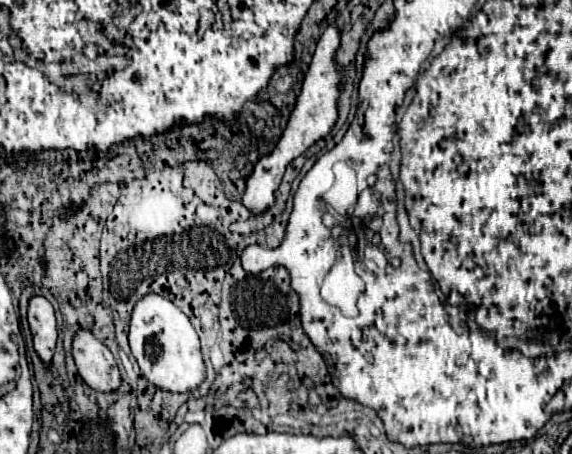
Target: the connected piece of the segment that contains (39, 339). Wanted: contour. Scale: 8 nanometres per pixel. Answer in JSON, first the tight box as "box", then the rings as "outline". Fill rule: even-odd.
{"box":[28,296,56,364],"outline":[[[34,296],[28,306],[28,324],[34,338],[34,350],[40,356],[42,364],[52,362],[56,348],[56,316],[52,304],[44,296]]]}

